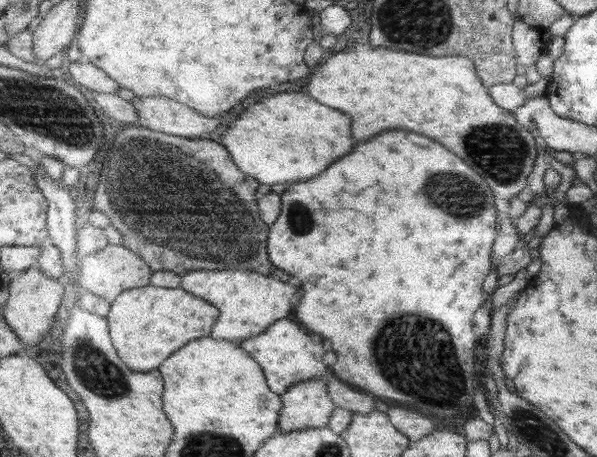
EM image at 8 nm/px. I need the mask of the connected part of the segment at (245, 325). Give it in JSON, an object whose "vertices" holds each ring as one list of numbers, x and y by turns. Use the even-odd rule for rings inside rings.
{"vertices":[[191,270,182,276,181,288,195,296,203,296,203,300,210,301,220,308,221,315,214,324,212,337,227,339,237,345,253,336,259,336,272,327,277,320,291,316,293,312,293,296,297,294,297,288,281,282,271,276,263,276,259,272,249,270]]}

